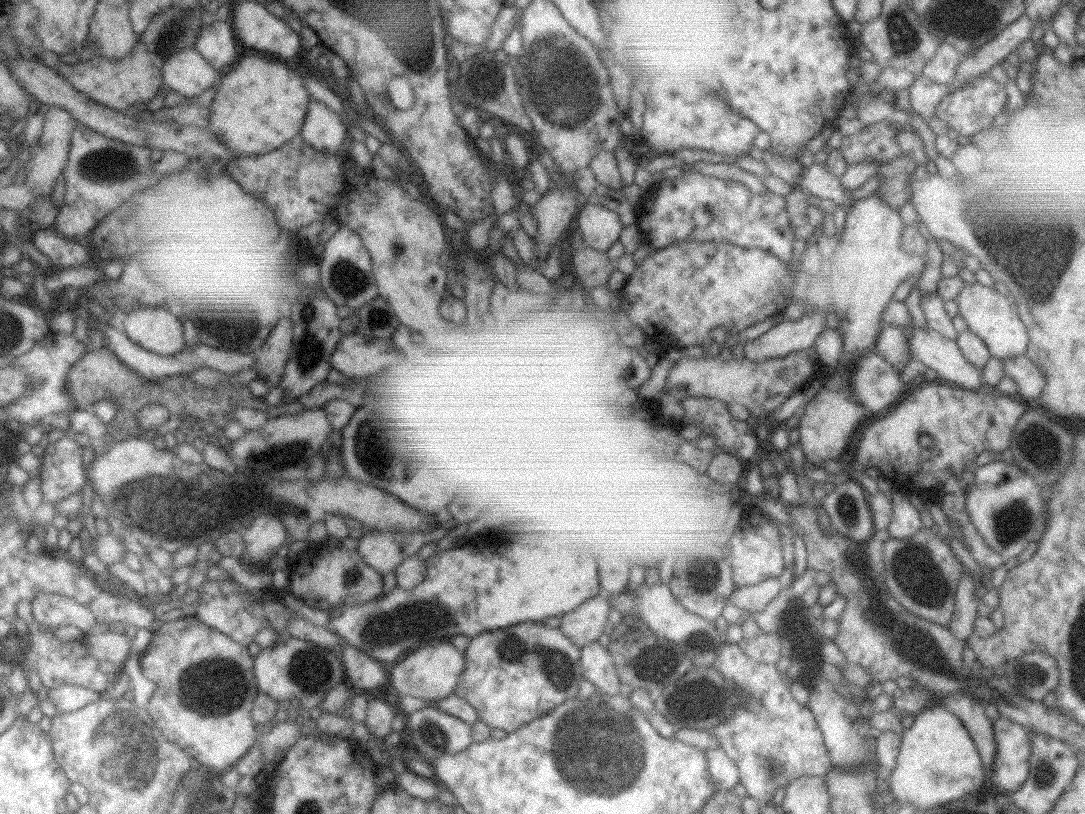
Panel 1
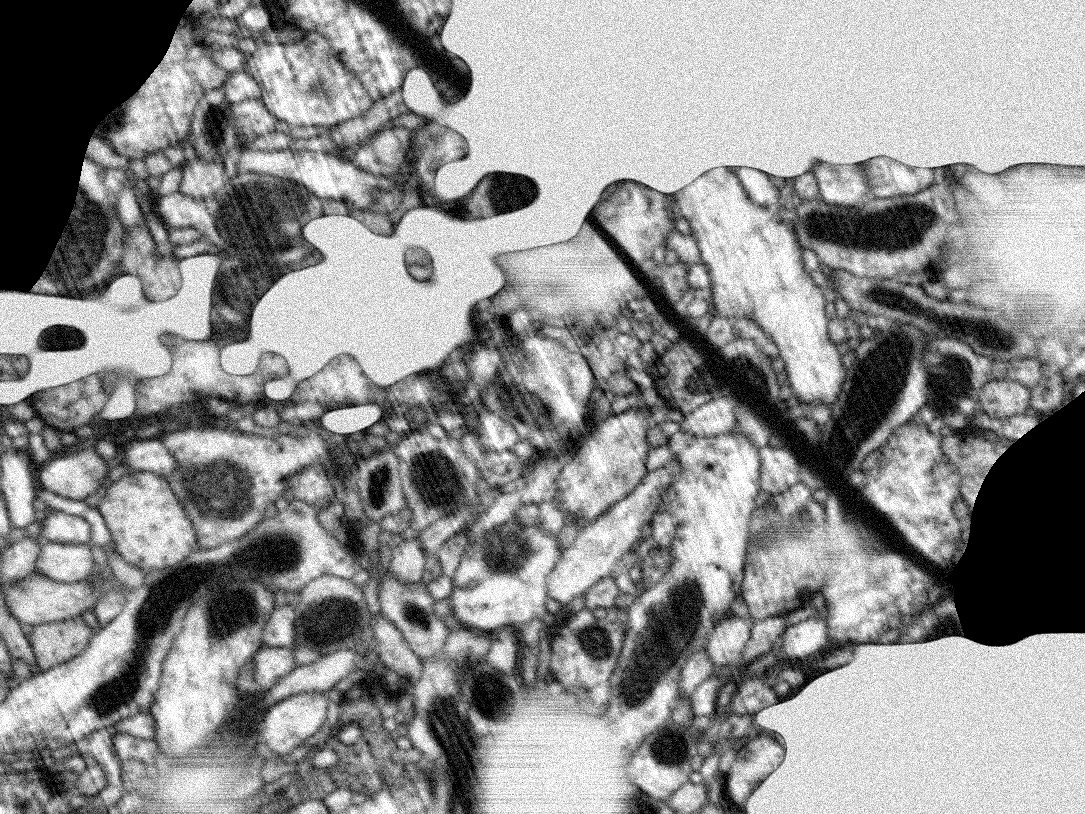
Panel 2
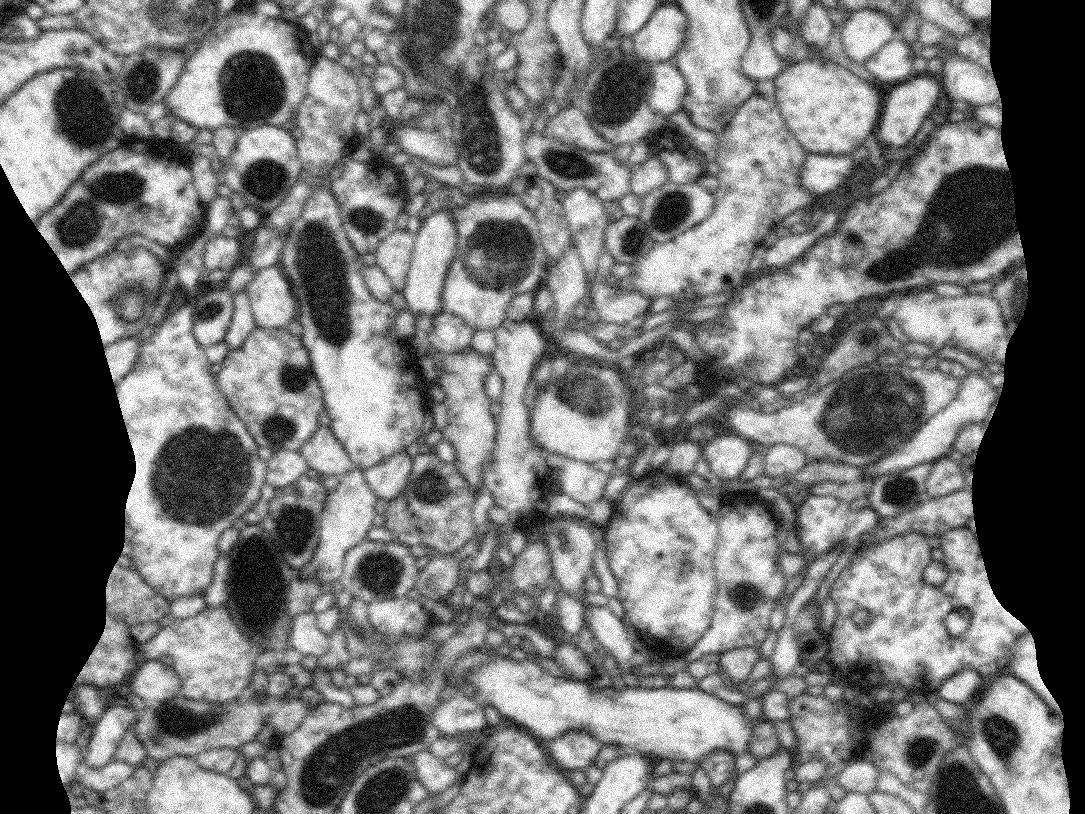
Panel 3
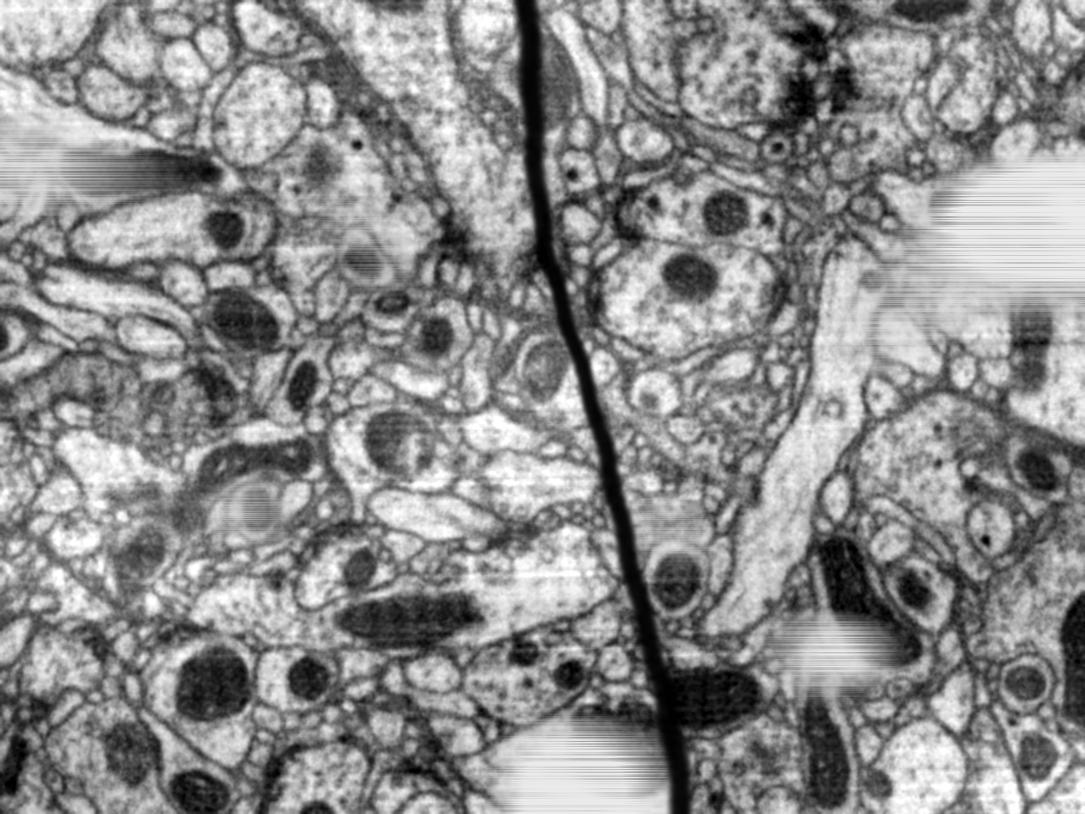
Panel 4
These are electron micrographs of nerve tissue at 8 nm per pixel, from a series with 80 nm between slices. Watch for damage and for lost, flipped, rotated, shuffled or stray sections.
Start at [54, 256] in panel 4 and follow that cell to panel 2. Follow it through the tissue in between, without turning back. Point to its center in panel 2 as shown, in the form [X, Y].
[137, 755]

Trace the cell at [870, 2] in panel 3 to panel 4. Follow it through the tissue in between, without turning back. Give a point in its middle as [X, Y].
[102, 91]

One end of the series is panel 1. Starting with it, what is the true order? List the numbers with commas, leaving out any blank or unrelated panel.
1, 3, 4, 2

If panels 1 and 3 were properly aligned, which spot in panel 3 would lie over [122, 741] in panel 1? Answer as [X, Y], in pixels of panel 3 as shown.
[193, 0]

